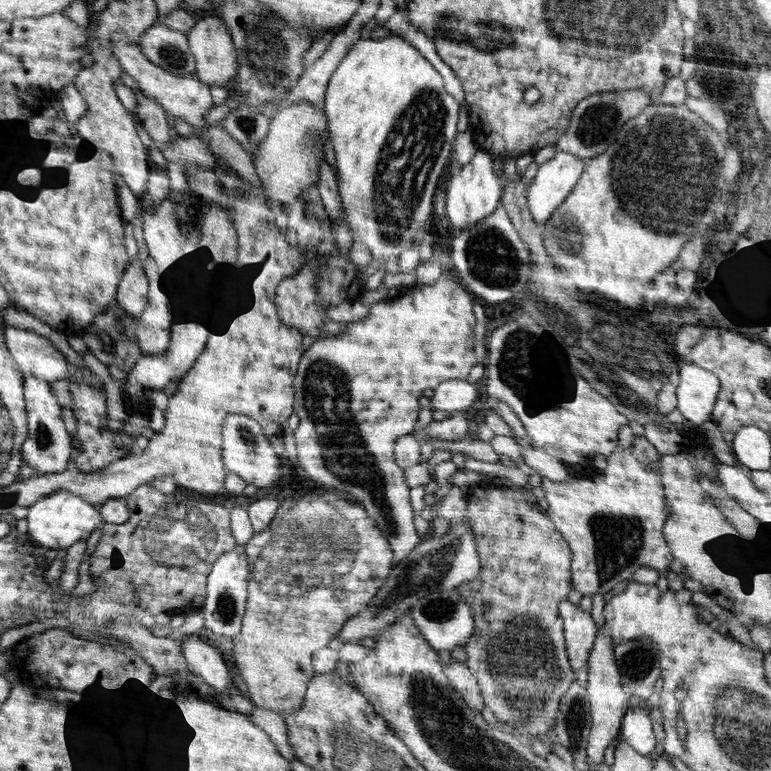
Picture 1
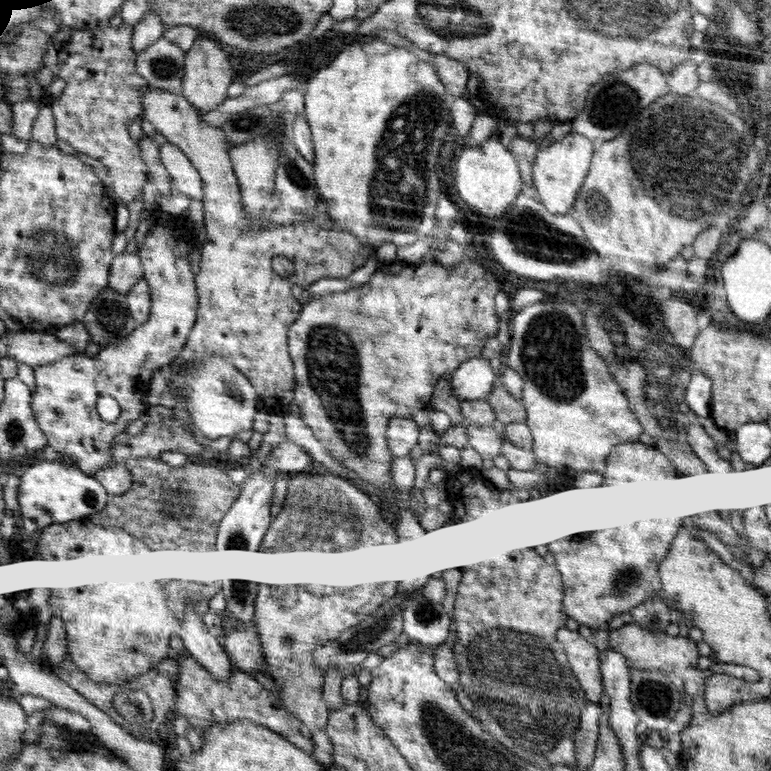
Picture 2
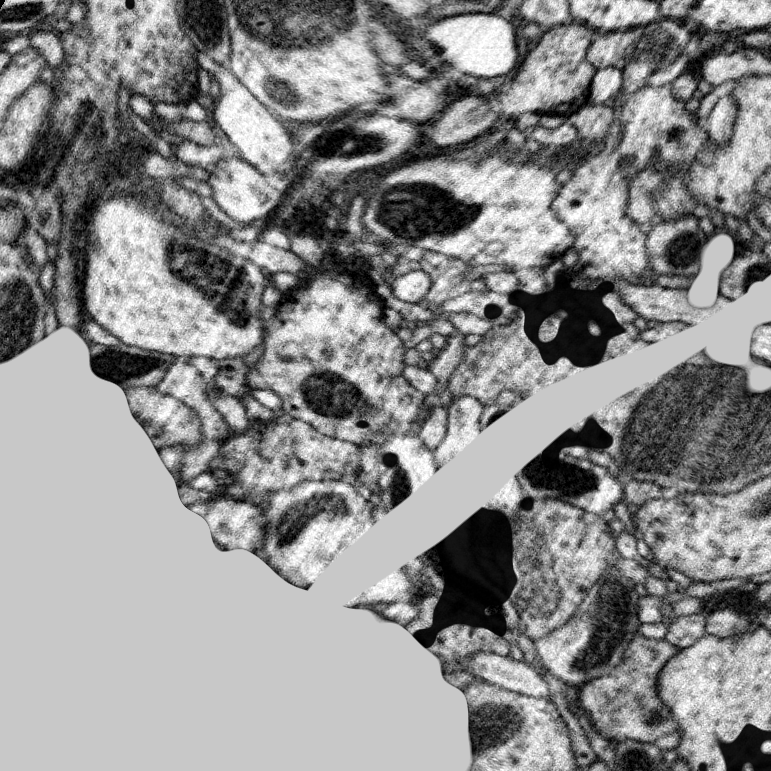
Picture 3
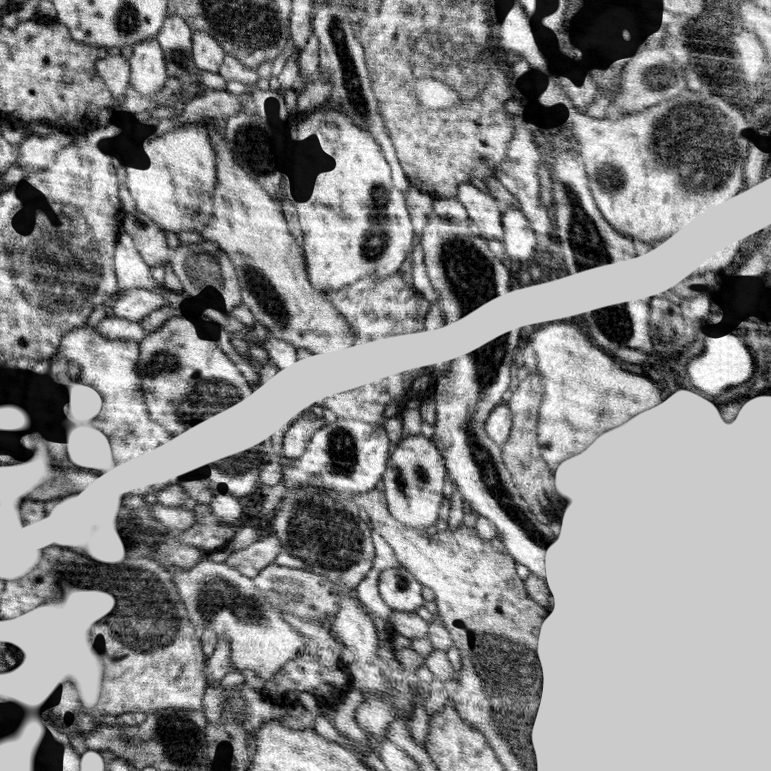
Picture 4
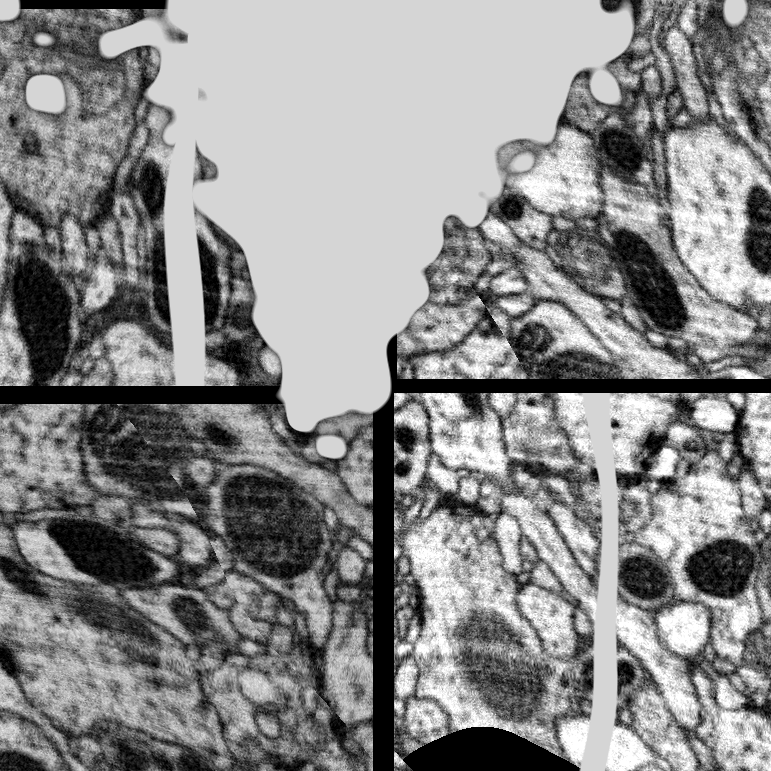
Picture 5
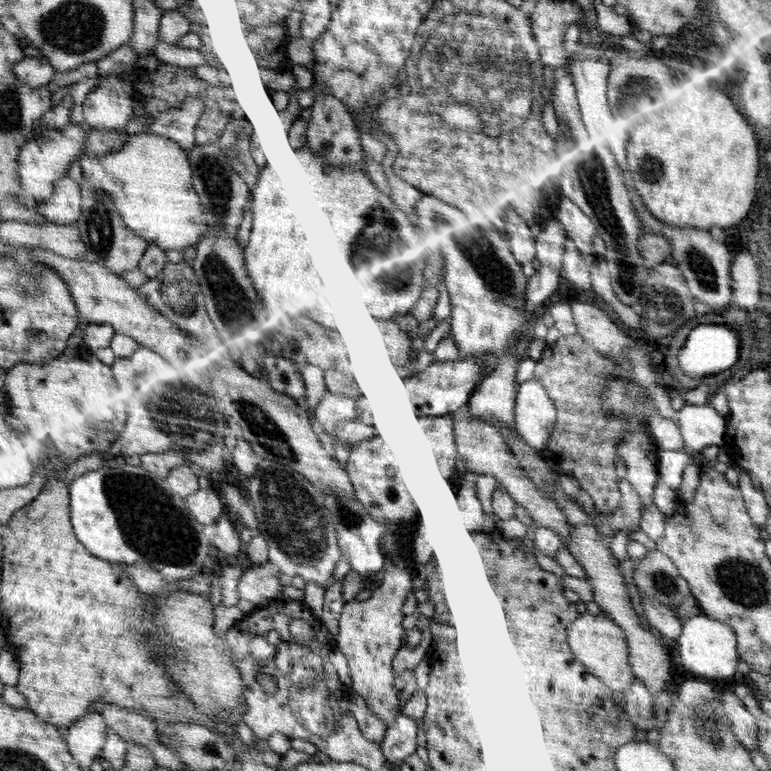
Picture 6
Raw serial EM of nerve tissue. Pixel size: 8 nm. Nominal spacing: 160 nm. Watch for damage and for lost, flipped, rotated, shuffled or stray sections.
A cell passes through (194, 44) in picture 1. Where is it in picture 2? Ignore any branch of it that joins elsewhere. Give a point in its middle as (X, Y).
(208, 75)

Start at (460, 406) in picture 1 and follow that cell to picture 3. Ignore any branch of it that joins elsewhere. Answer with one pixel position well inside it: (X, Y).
(411, 286)

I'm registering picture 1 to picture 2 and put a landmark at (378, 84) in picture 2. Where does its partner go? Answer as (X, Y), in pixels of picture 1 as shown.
(387, 94)

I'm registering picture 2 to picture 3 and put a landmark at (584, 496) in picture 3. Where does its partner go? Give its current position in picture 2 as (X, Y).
(402, 604)

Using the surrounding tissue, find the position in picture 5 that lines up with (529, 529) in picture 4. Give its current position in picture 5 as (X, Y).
(517, 479)

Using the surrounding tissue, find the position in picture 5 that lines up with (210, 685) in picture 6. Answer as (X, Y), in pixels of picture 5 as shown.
(209, 716)

